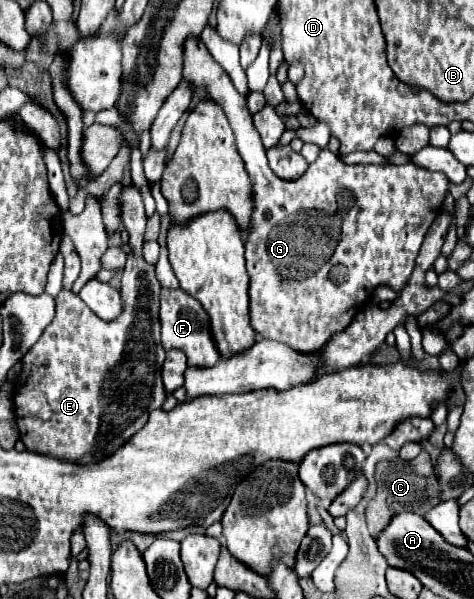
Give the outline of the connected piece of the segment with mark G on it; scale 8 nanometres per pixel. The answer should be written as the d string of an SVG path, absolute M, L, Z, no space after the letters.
M200 39L186 41L184 79L194 87L204 85L212 99L224 109L236 135L238 151L246 163L246 171L252 179L256 205L244 247L250 275L250 325L258 335L286 343L298 351L318 351L334 333L344 331L352 323L358 309L362 309L362 303L364 307L368 305L376 287L388 285L400 293L414 269L422 239L438 216L448 193L448 179L444 173L432 173L412 163L346 165L336 153L324 149L320 151L318 161L314 161L300 179L284 181L268 167L266 149L262 149L258 131L250 121L252 115L248 113L246 97L234 89L226 71L212 59Z

